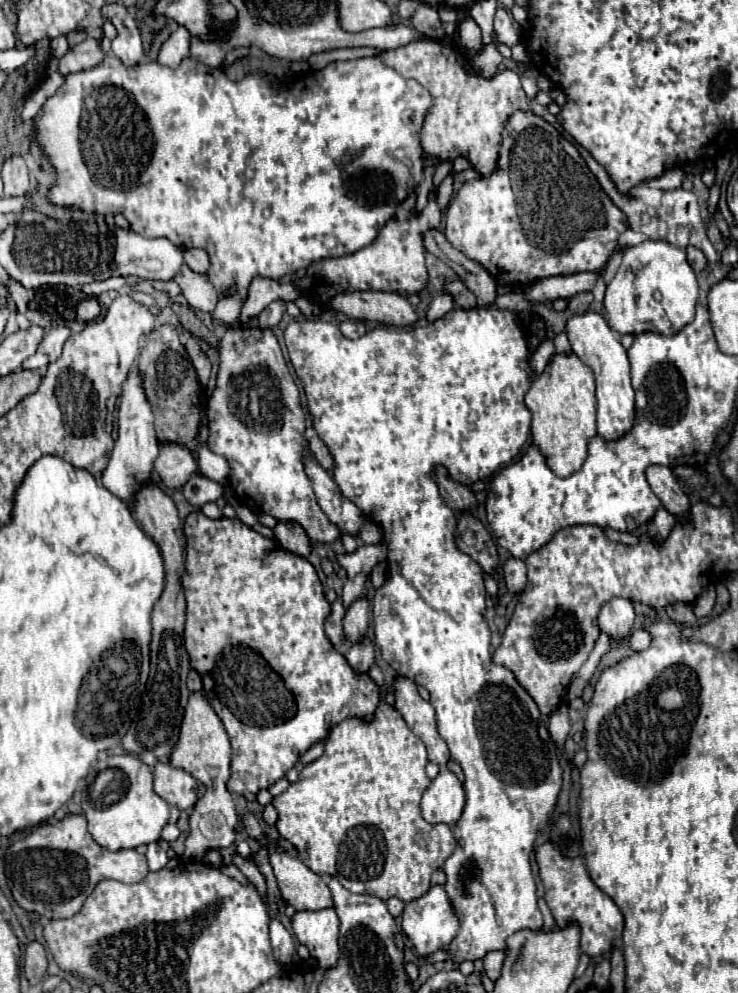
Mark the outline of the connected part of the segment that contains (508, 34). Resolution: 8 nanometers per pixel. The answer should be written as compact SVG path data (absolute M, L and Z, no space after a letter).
M498 4L496 8L496 18L494 18L494 30L498 34L498 42L506 44L506 46L514 46L520 42L518 32L512 26L512 16L508 14L508 10L504 6Z

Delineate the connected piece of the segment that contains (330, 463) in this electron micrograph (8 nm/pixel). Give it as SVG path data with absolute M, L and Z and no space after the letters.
M308 426L306 436L308 436L308 440L310 440L310 450L314 452L314 456L316 456L318 464L320 464L324 470L332 470L332 468L334 468L334 458L332 458L332 454L328 452L326 444L318 438L318 434L314 432L314 428L312 428L312 426Z

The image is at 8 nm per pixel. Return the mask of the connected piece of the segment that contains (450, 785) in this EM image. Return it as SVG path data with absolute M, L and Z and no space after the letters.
M440 770L422 794L420 810L422 818L430 824L454 826L462 816L464 788L462 782L450 770Z

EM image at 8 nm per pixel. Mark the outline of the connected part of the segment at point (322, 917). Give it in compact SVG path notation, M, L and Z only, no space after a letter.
M334 908L320 912L296 912L292 918L292 928L300 944L310 950L310 956L326 970L336 966L340 956L338 946L338 916Z

